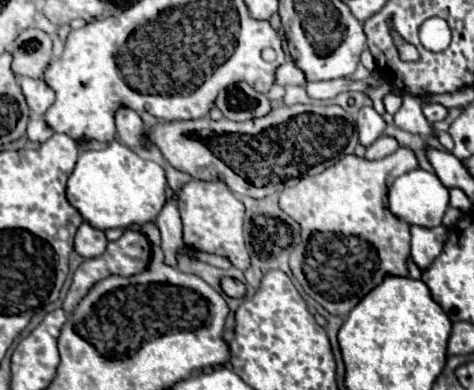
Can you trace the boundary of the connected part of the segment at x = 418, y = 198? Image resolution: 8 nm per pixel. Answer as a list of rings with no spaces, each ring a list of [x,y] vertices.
[[[413,169],[401,177],[397,177],[389,189],[389,209],[393,215],[401,217],[409,225],[421,225],[421,227],[435,227],[441,225],[443,213],[449,207],[449,189],[437,181],[437,175],[433,171],[425,169]]]

